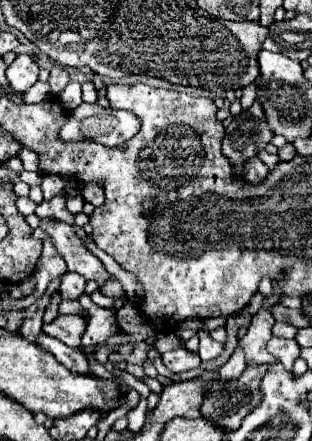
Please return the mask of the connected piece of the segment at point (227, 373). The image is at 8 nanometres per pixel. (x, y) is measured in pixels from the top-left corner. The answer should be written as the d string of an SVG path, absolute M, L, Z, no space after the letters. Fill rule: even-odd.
M237 347L233 353L233 357L219 369L219 375L225 383L229 383L231 379L237 379L243 369L246 367L245 355L243 355L243 350L240 347Z

